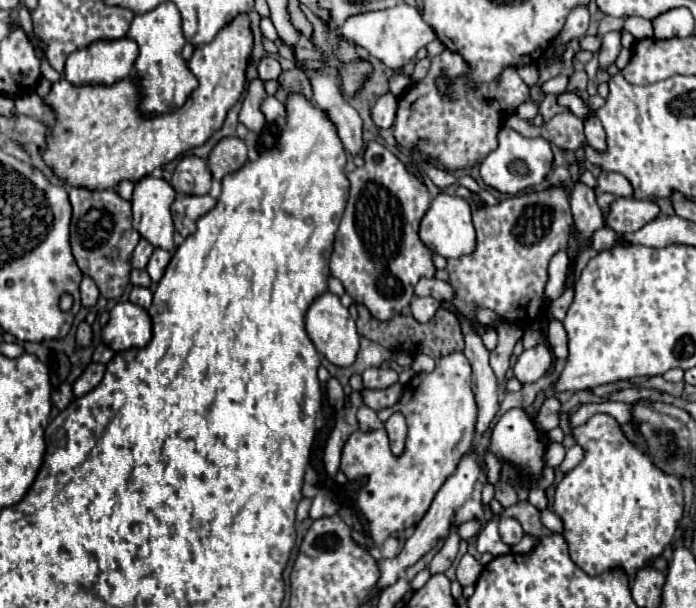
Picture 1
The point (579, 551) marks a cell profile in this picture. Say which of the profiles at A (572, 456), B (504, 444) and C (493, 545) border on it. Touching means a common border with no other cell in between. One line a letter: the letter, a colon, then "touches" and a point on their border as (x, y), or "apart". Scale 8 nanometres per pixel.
A: touches (581, 458)
B: apart
C: apart

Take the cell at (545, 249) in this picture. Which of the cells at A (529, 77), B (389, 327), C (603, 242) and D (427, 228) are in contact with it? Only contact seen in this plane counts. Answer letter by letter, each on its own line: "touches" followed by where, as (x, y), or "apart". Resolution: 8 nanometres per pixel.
A: apart
B: touches (456, 312)
C: apart
D: touches (475, 238)

